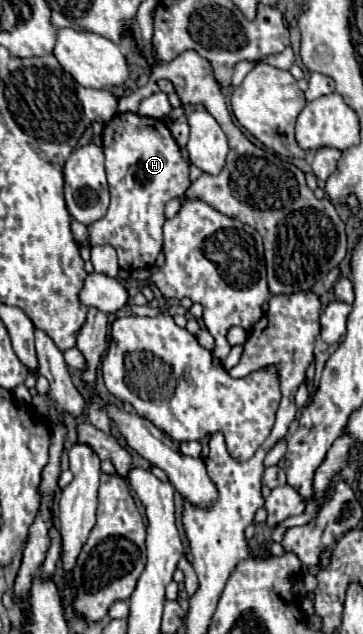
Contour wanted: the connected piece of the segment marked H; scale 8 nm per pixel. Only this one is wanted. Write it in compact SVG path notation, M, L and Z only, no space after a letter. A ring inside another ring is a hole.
M116 114L102 132L106 176L110 188L108 214L90 224L90 244L110 244L118 252L120 268L152 268L162 250L164 204L180 198L190 188L188 162L180 156L180 148L172 138L166 122L140 114Z

